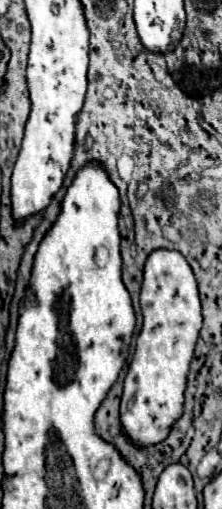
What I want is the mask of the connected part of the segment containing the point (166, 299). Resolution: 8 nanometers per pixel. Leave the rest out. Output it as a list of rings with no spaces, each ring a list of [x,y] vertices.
[[[155,250],[147,258],[145,280],[141,286],[141,312],[143,312],[143,330],[137,338],[135,354],[129,364],[121,394],[121,426],[125,436],[135,446],[153,446],[169,436],[173,424],[183,414],[183,392],[187,384],[187,372],[201,330],[201,302],[199,302],[197,282],[191,266],[179,252]]]

